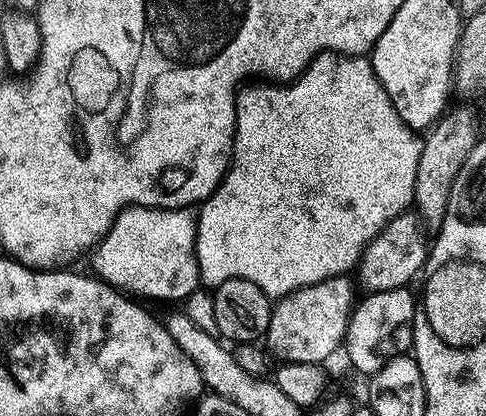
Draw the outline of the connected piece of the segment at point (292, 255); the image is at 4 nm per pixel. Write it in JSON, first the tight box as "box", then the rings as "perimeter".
{"box":[197,52,422,298],"perimeter":[[[320,52],[314,55],[313,61],[308,65],[304,72],[290,86],[272,86],[269,84],[260,84],[261,86],[242,87],[235,96],[235,117],[234,117],[234,136],[233,136],[233,154],[229,162],[229,169],[225,171],[225,177],[221,179],[221,184],[209,196],[208,200],[200,205],[197,221],[197,265],[201,271],[201,284],[205,286],[216,286],[227,282],[231,278],[247,278],[247,282],[255,282],[255,286],[259,286],[259,290],[263,290],[271,298],[280,298],[286,296],[288,292],[294,292],[296,288],[306,288],[312,284],[318,284],[324,280],[331,280],[334,276],[345,276],[349,271],[356,269],[357,261],[361,259],[363,250],[369,245],[374,238],[381,233],[385,226],[394,220],[396,216],[402,215],[413,204],[413,191],[415,190],[415,174],[416,166],[419,164],[419,156],[421,152],[422,141],[417,136],[418,133],[412,128],[408,128],[403,122],[403,118],[399,118],[399,114],[395,110],[395,106],[391,102],[391,98],[387,94],[387,90],[383,90],[383,86],[379,82],[379,78],[375,74],[372,61],[364,55],[353,54],[340,56],[337,52]]]}

